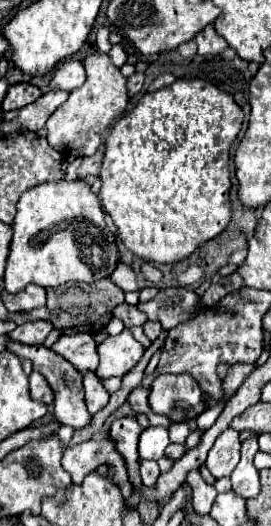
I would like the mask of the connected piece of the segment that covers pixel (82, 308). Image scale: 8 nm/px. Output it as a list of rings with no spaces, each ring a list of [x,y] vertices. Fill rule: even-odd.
[[[110,278],[96,280],[92,284],[88,282],[68,282],[60,288],[48,288],[48,310],[52,314],[52,324],[54,328],[62,328],[66,334],[78,334],[78,332],[88,332],[96,334],[112,318],[112,310],[124,302],[124,290],[118,288]]]

